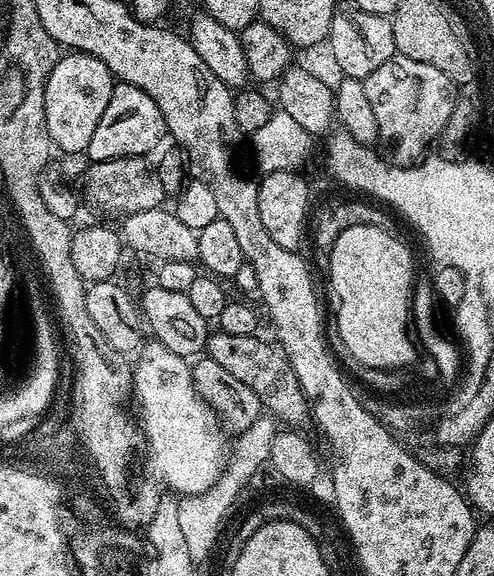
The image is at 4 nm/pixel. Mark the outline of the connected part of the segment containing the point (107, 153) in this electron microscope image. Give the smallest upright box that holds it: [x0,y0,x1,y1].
[86,84,166,162]

